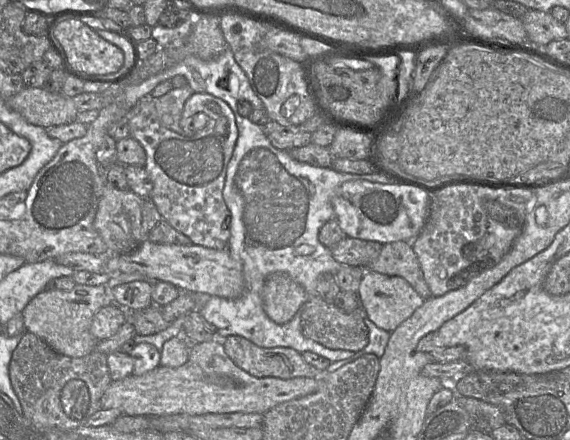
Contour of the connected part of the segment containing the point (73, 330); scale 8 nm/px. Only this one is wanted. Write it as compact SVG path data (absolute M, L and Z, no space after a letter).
M75 284L71 290L44 289L30 300L21 315L26 331L40 337L60 354L81 357L94 350L98 342L90 332L94 314L112 303L107 286Z

